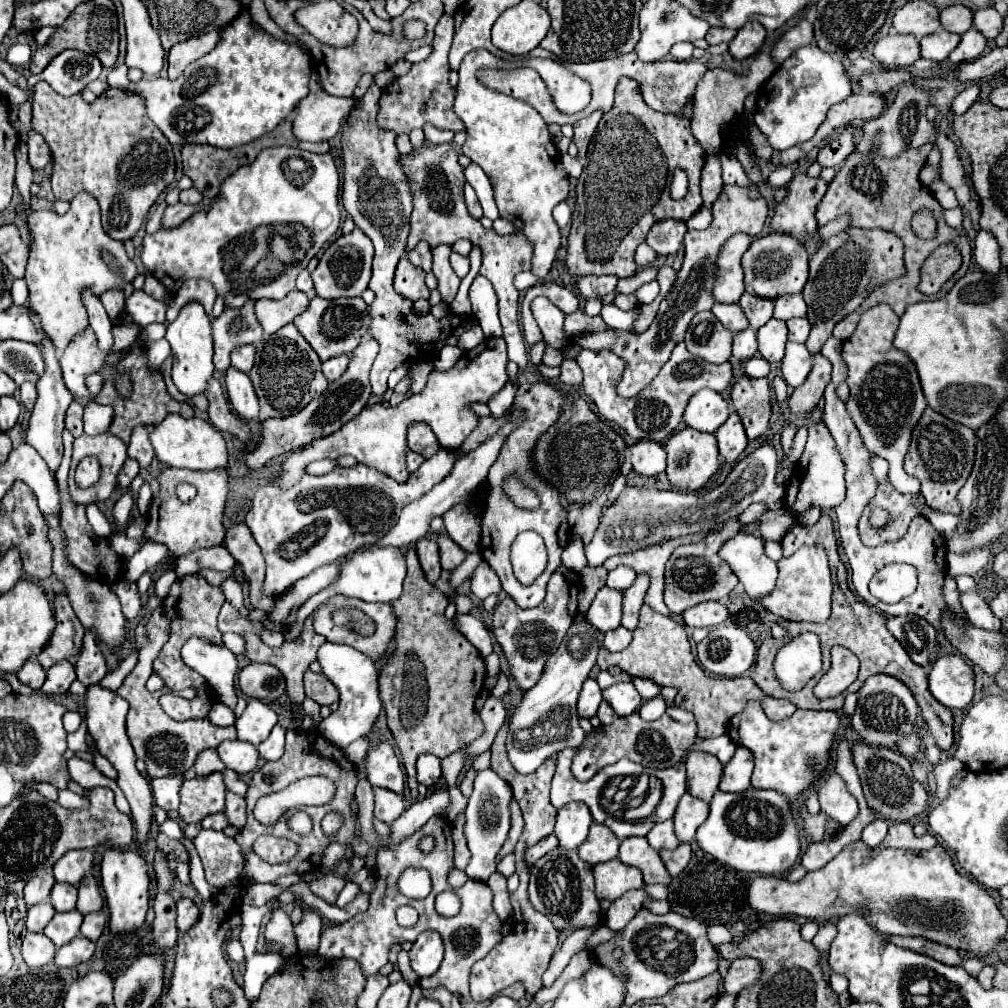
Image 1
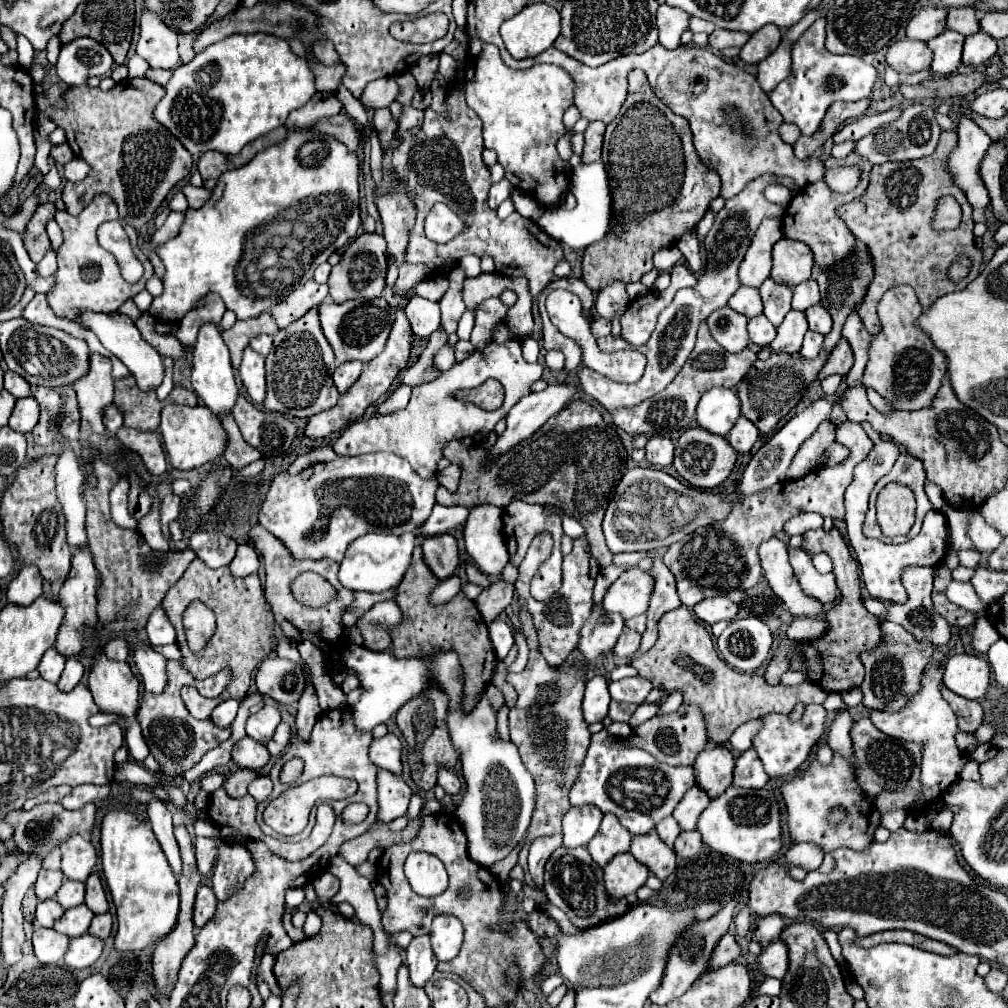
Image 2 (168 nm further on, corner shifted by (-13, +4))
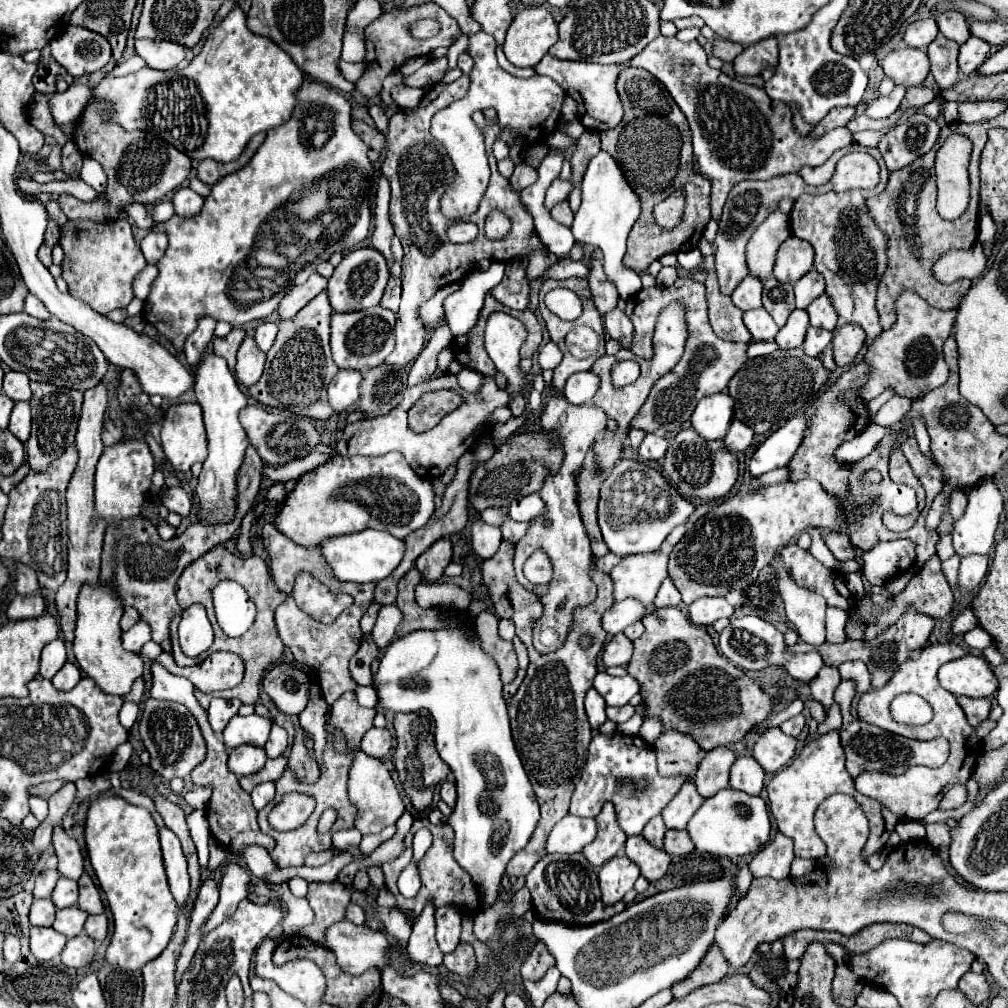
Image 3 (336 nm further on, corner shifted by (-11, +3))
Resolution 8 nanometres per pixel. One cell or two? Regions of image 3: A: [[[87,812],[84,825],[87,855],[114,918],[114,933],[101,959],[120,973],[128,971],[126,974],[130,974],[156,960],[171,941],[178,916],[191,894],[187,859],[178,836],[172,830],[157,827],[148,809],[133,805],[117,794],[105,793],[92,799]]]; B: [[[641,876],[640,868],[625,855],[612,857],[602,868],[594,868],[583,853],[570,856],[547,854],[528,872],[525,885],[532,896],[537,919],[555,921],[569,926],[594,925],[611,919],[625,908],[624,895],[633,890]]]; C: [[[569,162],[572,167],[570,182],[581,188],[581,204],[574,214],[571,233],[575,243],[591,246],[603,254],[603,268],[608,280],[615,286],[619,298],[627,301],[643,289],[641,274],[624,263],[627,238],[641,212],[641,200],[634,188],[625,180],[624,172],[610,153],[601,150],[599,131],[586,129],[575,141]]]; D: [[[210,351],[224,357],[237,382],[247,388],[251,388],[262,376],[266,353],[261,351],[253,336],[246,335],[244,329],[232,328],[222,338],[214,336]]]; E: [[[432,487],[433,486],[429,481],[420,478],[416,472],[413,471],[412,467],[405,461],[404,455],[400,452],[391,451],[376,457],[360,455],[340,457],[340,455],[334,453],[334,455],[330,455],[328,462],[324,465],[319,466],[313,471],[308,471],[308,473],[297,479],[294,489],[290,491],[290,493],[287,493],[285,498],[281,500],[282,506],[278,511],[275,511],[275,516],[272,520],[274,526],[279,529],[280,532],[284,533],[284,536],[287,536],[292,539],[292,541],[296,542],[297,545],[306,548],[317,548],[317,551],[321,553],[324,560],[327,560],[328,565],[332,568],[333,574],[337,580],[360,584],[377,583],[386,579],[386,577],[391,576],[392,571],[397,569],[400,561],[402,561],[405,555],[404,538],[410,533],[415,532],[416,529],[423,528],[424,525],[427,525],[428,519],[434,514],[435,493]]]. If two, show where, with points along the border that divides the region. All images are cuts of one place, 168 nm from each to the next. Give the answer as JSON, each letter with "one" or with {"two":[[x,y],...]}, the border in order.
{"A":{"two":[[159,828],[160,855],[167,887],[180,912]]},"B":{"two":[[598,869],[596,874],[601,900],[606,905],[613,904],[620,899],[622,900]]},"C":{"two":[[601,150],[587,164],[580,186]]},"D":{"two":[[247,336],[237,349],[234,370]]},"E":{"two":[[403,540],[388,531],[364,528],[355,532],[329,536],[322,540],[317,547]]}}

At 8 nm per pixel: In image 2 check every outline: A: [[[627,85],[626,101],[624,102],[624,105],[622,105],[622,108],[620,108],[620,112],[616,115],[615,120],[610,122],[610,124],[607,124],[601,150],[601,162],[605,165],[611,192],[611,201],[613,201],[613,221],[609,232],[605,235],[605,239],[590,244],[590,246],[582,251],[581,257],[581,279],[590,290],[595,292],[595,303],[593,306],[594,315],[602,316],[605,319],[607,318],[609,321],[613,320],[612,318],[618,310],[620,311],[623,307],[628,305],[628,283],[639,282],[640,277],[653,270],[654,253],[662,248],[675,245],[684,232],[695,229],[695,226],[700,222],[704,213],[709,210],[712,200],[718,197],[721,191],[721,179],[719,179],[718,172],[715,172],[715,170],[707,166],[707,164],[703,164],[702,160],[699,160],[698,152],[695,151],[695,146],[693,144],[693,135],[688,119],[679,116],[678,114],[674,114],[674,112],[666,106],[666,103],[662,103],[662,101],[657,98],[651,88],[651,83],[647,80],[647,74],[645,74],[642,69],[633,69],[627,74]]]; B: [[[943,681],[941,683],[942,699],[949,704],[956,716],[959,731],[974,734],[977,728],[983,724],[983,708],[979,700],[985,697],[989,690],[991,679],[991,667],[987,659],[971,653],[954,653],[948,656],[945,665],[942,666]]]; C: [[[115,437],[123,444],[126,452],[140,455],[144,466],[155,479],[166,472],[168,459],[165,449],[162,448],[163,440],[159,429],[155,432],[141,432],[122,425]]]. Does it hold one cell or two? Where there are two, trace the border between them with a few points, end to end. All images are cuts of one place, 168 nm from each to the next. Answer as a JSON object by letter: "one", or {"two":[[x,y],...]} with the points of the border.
{"A":{"two":[[627,284],[617,280],[595,293]]},"B":{"two":[[942,683],[959,695],[978,701]]},"C":"one"}

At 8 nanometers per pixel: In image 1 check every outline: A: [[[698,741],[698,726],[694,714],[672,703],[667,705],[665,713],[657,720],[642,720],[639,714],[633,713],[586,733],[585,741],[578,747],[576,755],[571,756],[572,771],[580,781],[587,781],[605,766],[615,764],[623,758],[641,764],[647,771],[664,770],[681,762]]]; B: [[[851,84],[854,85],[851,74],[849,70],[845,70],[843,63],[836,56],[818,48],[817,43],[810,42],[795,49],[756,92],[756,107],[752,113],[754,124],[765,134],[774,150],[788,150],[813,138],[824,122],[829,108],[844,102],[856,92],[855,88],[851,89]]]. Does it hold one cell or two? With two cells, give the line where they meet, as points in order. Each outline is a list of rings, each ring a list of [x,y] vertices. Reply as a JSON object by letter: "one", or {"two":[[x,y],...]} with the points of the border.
{"A":"one","B":"one"}

